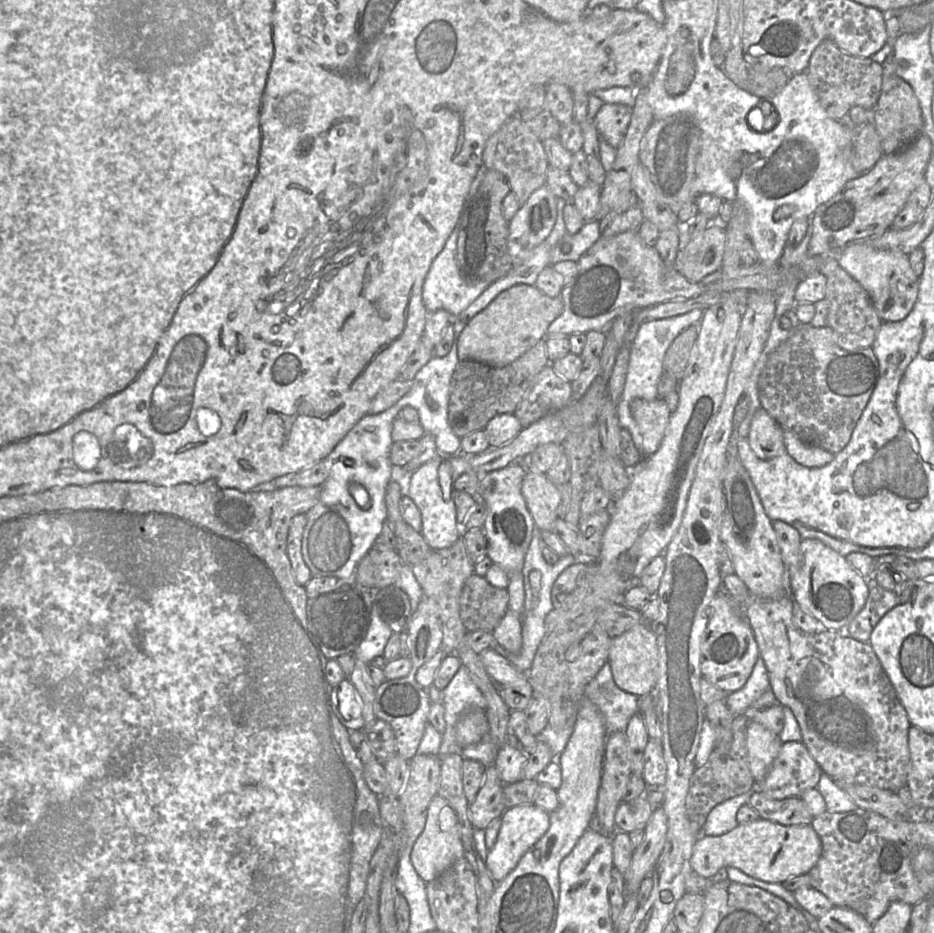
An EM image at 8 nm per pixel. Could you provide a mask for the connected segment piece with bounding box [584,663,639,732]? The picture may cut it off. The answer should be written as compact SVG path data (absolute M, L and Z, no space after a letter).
M606 663L586 686L586 700L591 701L601 713L608 731L623 732L630 719L639 713L639 696L619 689Z

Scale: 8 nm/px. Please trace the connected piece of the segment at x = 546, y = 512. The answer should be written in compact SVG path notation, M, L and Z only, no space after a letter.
M527 472L522 483L522 495L539 533L550 530L558 517L560 488L545 473Z

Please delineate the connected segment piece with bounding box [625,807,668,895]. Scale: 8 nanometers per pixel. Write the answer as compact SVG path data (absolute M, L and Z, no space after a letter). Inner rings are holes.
M661 807L653 809L643 831L643 841L634 849L630 868L625 873L626 892L629 895L638 892L641 882L651 874L663 851L668 824Z

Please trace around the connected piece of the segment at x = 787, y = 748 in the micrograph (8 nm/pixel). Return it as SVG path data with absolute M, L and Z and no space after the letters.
M787 741L781 744L757 789L775 800L800 797L804 791L817 787L822 774L802 742Z

